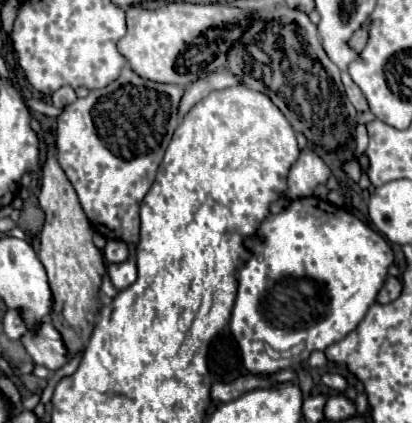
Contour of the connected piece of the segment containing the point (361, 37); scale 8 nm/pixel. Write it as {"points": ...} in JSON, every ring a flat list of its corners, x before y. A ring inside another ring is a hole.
{"points":[[367,26,359,28,359,30,351,36,349,46,351,46,355,52,361,52,361,50,363,50,363,46,365,46,365,42,367,42]]}

